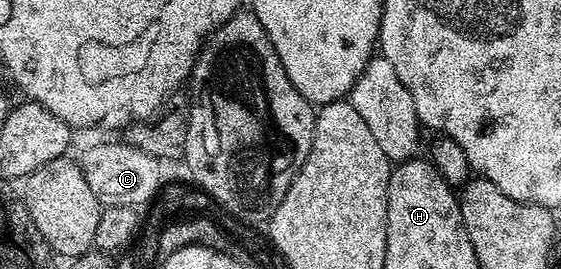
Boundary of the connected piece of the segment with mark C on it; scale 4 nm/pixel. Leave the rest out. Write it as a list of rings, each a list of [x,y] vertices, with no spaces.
[[[106,141],[103,145],[94,145],[80,157],[84,179],[88,179],[88,188],[103,207],[109,205],[141,207],[142,204],[145,206],[157,197],[164,185],[163,162],[136,147],[118,141]]]

